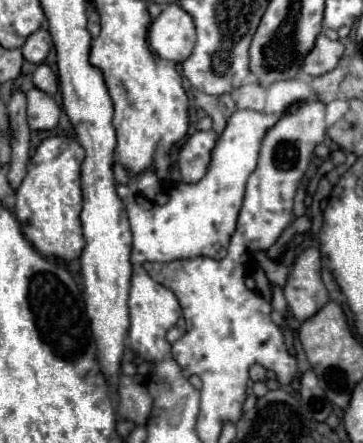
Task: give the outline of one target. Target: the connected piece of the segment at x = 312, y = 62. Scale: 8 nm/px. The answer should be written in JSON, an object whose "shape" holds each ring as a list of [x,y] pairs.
{"shape":[[[319,35],[311,55],[307,55],[305,63],[303,63],[303,73],[319,77],[325,75],[329,71],[333,71],[339,63],[339,59],[343,57],[343,45],[339,41],[331,41],[325,35]]]}

